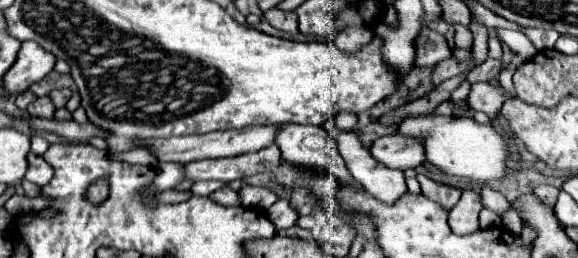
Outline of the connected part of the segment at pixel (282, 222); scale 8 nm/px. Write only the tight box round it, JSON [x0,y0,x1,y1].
[267,200,299,232]

